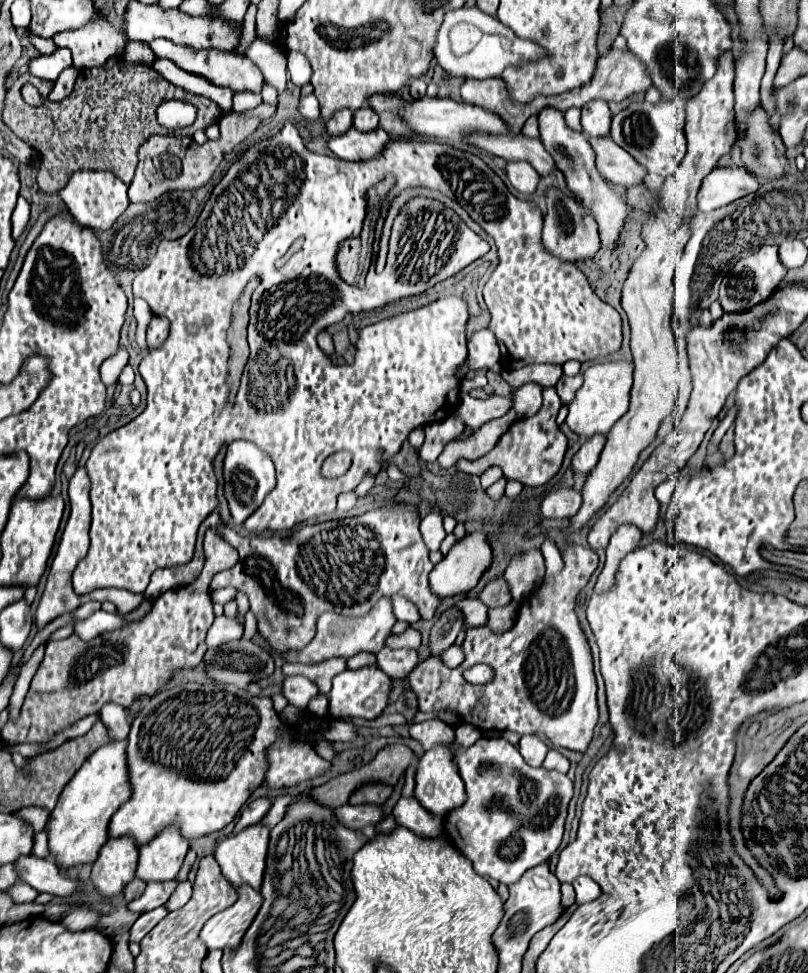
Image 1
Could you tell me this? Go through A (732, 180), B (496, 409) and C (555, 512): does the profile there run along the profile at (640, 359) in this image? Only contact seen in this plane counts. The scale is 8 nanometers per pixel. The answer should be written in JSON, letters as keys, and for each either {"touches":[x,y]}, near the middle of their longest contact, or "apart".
{"A":{"touches":[701,183]},"B":"apart","C":{"touches":[580,506]}}

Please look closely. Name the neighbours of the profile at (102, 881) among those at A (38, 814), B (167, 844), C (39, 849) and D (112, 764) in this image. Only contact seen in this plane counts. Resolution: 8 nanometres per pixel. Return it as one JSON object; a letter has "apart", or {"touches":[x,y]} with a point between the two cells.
{"A":"apart","B":{"touches":[136,862]},"C":"apart","D":{"touches":[99,851]}}

